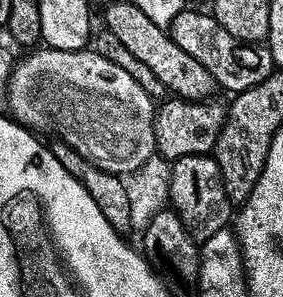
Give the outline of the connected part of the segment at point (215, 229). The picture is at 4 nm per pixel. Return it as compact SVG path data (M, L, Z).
M192 155L173 162L169 204L183 221L191 239L197 243L208 241L214 235L230 229L236 213L235 206L228 199L228 191L224 191L224 179L220 175L218 160L213 155Z

